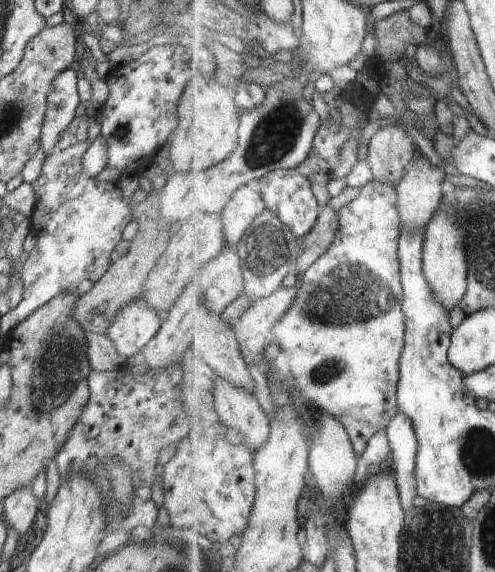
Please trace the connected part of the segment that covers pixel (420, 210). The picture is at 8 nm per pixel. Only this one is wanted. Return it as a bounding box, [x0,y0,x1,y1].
[397,151,446,231]

